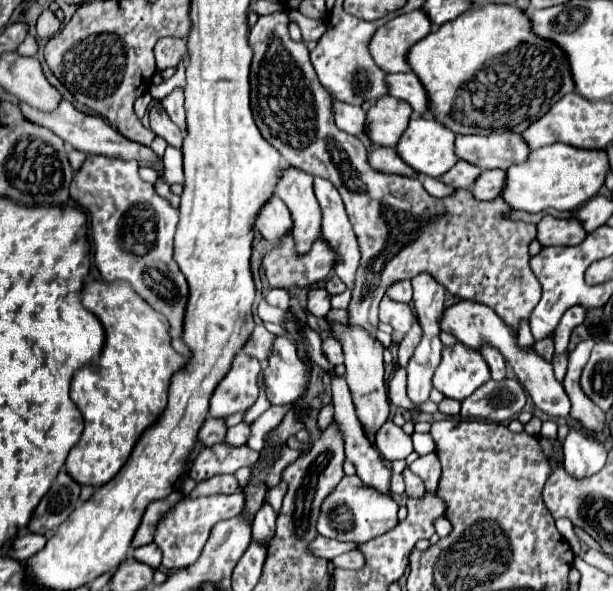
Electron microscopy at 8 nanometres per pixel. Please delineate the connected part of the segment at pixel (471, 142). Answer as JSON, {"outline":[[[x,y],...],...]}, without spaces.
{"outline":[[[492,132],[492,134],[456,136],[456,156],[482,170],[508,170],[512,164],[520,164],[528,158],[530,148],[522,136],[514,132]]]}

